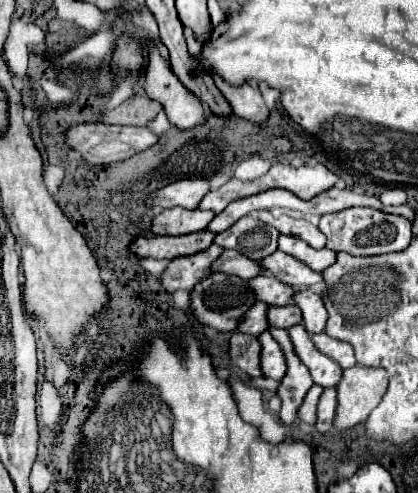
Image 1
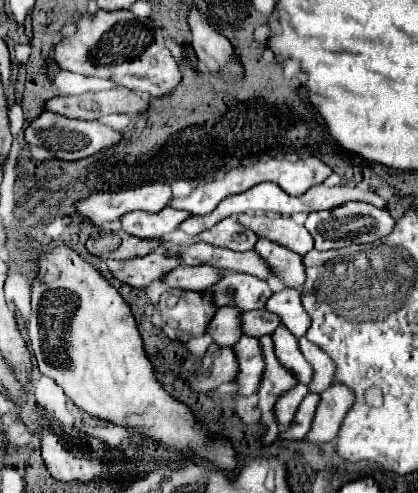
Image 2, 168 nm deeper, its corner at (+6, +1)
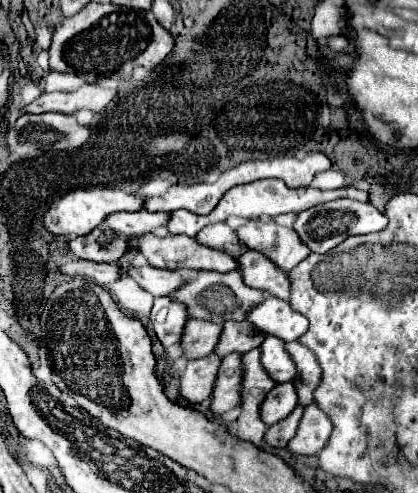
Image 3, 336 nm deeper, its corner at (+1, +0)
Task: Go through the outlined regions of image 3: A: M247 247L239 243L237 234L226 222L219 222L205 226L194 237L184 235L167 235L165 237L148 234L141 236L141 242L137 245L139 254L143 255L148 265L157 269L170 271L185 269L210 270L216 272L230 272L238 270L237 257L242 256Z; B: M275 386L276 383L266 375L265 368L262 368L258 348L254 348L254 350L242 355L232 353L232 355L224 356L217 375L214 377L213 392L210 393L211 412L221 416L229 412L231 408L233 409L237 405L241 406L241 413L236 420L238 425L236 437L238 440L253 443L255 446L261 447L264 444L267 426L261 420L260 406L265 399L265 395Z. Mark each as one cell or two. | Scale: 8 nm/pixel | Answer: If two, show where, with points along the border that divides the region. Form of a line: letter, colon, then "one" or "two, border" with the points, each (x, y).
A: two, border (193, 239), (215, 249), (236, 259)
B: two, border (241, 355), (240, 380), (238, 404)

